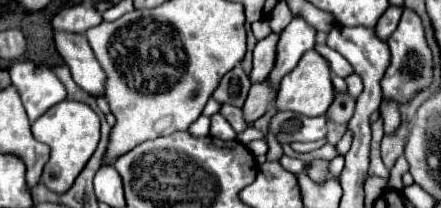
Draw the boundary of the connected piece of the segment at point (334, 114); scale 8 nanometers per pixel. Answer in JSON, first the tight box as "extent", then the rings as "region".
{"extent":[326,91,356,125],"region":[[[334,91],[334,101],[332,101],[330,109],[326,111],[326,119],[334,121],[338,125],[348,125],[350,117],[354,115],[354,107],[356,107],[356,99],[350,97],[350,93]]]}

